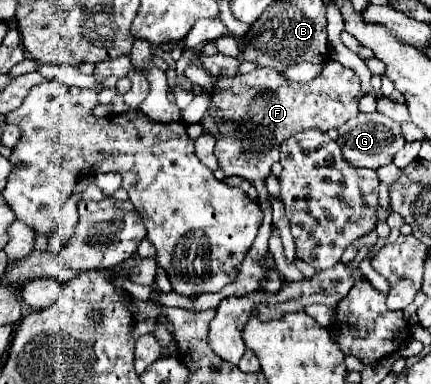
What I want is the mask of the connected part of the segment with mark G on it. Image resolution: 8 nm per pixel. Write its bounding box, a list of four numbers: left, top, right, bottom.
[336,113,404,169]

